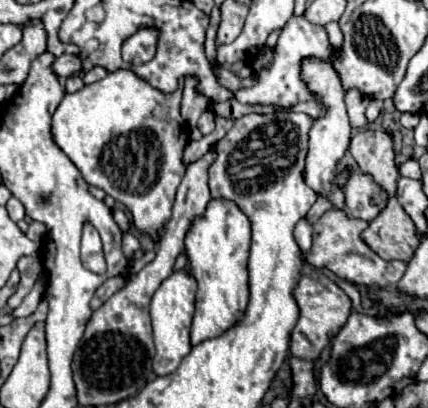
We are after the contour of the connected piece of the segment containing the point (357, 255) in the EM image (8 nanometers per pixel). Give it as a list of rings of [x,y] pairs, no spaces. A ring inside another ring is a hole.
[[[327,210],[315,224],[315,234],[313,234],[313,246],[309,250],[309,254],[305,256],[305,260],[313,266],[325,266],[329,270],[333,270],[339,278],[345,278],[353,284],[365,284],[365,286],[377,286],[377,288],[387,288],[387,286],[395,286],[401,276],[405,274],[407,264],[405,262],[385,262],[383,258],[379,258],[361,238],[361,232],[369,226],[369,222],[359,220],[349,216],[347,210]]]

